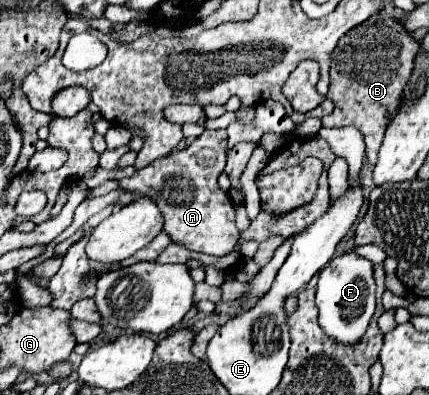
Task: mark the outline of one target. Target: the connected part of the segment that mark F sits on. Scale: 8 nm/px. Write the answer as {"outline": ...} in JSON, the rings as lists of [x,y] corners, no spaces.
{"outline":[[[348,253],[334,257],[320,273],[316,285],[316,305],[318,305],[318,325],[320,329],[342,345],[358,345],[364,337],[370,317],[376,307],[376,283],[374,283],[374,263],[366,257]]]}

